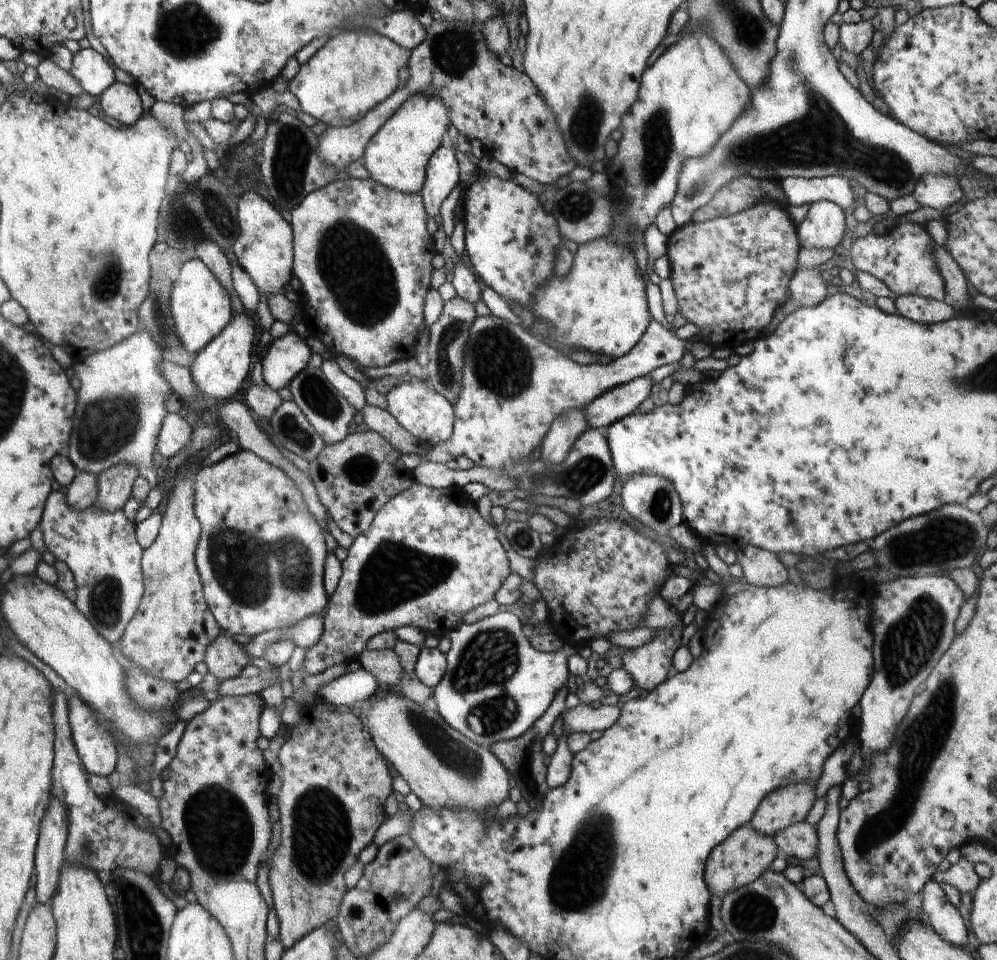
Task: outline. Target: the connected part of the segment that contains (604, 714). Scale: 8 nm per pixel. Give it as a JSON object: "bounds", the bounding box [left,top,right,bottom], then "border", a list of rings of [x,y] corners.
{"bounds":[561,703,621,734],"border":[[[580,703],[561,712],[563,732],[588,734],[604,732],[618,720],[620,711],[621,708],[614,704],[601,704],[598,708],[593,708]]]}

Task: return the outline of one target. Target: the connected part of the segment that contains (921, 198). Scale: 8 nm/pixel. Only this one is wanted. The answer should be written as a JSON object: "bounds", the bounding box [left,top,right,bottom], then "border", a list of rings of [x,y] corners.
{"bounds":[913,175,964,211],"border":[[[924,175],[916,183],[913,195],[921,206],[943,211],[960,200],[964,195],[962,190],[954,177]]]}

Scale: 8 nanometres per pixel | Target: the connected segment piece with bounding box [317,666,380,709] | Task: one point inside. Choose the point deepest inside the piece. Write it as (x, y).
(351, 688)

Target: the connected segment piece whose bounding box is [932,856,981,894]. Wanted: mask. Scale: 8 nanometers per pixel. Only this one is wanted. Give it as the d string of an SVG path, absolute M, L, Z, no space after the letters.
M961 856L959 861L950 865L948 870L936 871L934 876L932 876L932 880L942 884L950 884L950 886L954 886L962 894L964 892L973 894L980 884L981 878L974 871L973 863Z

